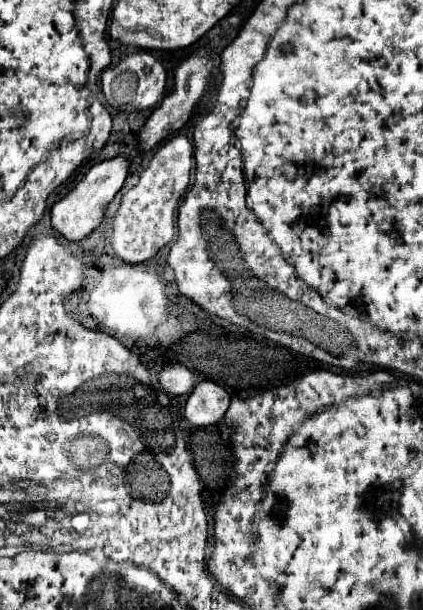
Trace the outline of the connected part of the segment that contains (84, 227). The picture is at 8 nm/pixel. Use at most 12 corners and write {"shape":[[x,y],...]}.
{"shape":[[130,156],[92,166],[52,206],[68,240],[88,236],[122,188]]}

